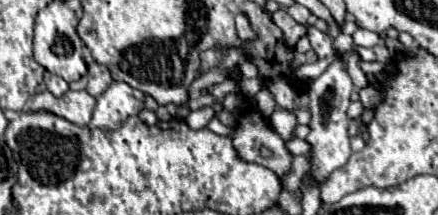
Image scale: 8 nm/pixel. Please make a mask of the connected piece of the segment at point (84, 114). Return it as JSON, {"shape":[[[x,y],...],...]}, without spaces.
{"shape":[[[49,91],[37,93],[31,101],[29,111],[49,111],[75,125],[85,127],[91,121],[95,99],[87,91],[67,91],[63,97],[55,97]]]}

